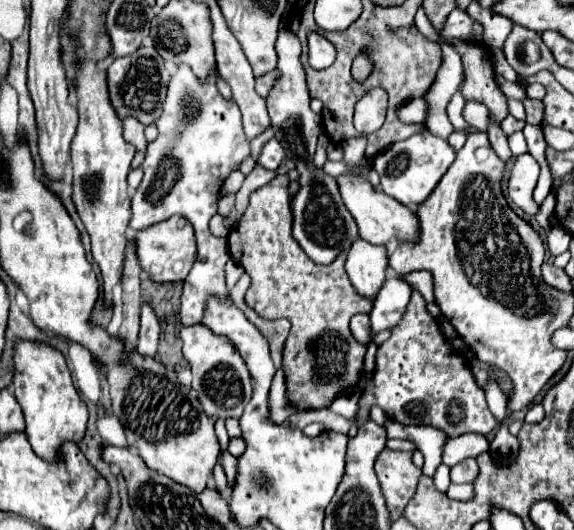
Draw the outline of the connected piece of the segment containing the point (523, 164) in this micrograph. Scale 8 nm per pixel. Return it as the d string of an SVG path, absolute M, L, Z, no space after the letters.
M523 154L515 160L509 178L509 198L527 214L537 216L539 204L533 200L533 190L539 178L539 164L531 154Z

